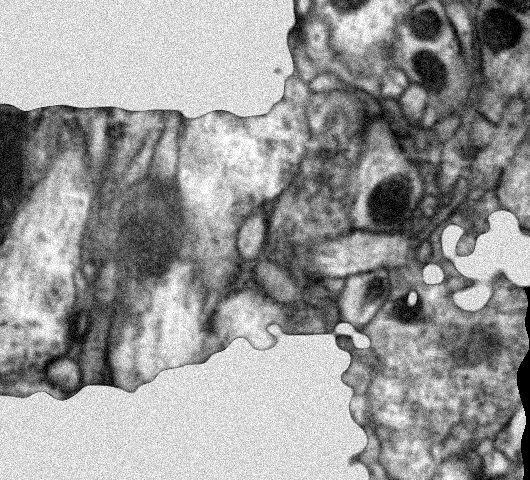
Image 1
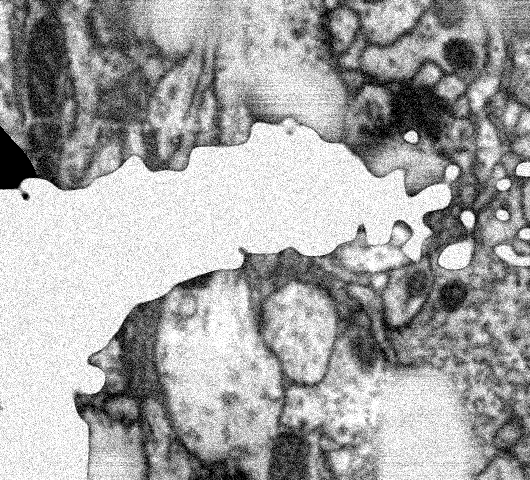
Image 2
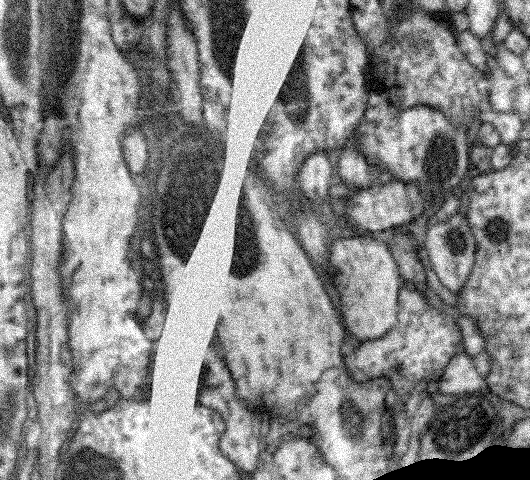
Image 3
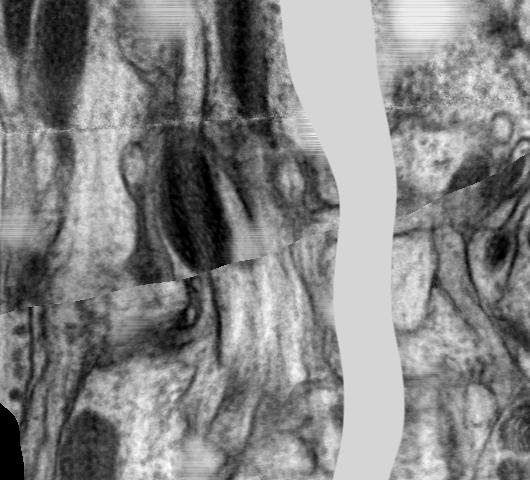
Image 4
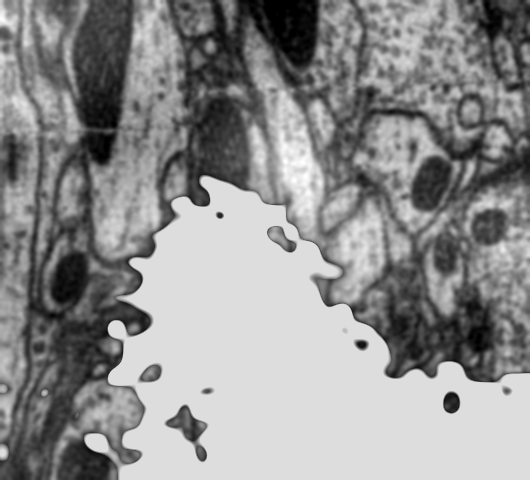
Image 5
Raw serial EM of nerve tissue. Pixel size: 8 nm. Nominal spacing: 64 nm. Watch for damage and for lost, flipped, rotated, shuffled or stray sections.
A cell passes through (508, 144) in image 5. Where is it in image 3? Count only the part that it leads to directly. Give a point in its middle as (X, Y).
(488, 136)

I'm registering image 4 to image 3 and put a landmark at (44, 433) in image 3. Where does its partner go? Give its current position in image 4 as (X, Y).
(50, 392)

